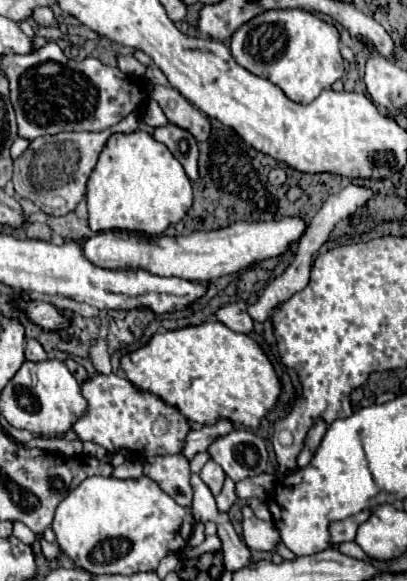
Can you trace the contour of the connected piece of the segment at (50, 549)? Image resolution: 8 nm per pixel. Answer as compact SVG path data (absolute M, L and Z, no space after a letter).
M41 540L41 546L43 546L43 556L45 556L49 562L51 562L51 560L57 560L57 558L61 556L61 548L59 548L57 542L49 544L47 540Z

